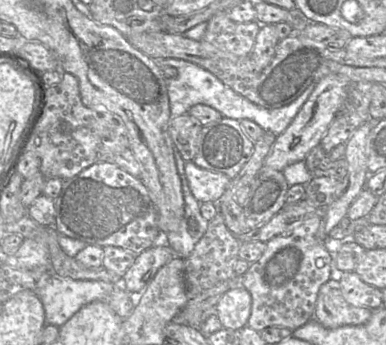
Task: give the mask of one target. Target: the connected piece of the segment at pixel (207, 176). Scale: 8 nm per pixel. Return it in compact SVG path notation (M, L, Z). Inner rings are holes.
M193 161L185 163L185 175L193 196L200 203L218 201L231 182L225 174L200 168Z

